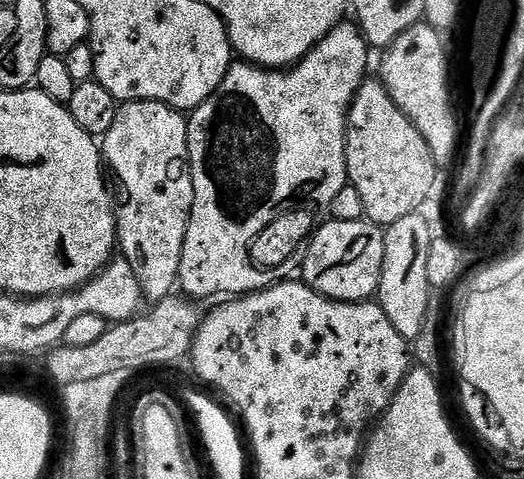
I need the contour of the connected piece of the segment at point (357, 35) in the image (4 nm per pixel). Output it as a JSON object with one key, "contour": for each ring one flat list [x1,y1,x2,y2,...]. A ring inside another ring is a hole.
{"contour":[[343,20,327,37,319,40,319,44,315,44,315,48,307,51,301,57,300,62,288,68,266,68,254,66,252,62,244,60,234,61,223,80,223,84,219,84,219,88,215,88,213,95,202,106,198,106,196,110,188,115,189,167,191,168,193,187,195,188,195,200,191,208,191,220,187,224,187,236,183,240,183,252,179,264,179,286,188,297,194,300,202,300,201,298,218,297,217,299,220,299,222,296,253,294,257,290,263,290,266,286,273,285,275,282,286,281,290,277,289,272,296,273,300,271,309,251,309,240,318,227,305,212,285,216,283,220,275,222,275,226,271,226,267,230,267,234,259,236,257,242,253,242,253,256,251,256,253,262,248,262,247,259,249,238,253,238,253,234,257,234,257,230,261,230,261,226,265,226,265,222,269,222,269,218,273,218,273,210,277,210,277,206,281,206,281,202,285,202,285,198,309,198,309,194,313,194,313,198,317,198,317,202,331,202,331,200,335,200,335,196,339,196,339,192,343,192,345,186,349,185,345,133,349,127,349,109,353,103,353,98,359,92,361,85,367,81,368,74,365,73,369,70,369,53,371,53,371,47,365,41,364,34,352,21]]}

